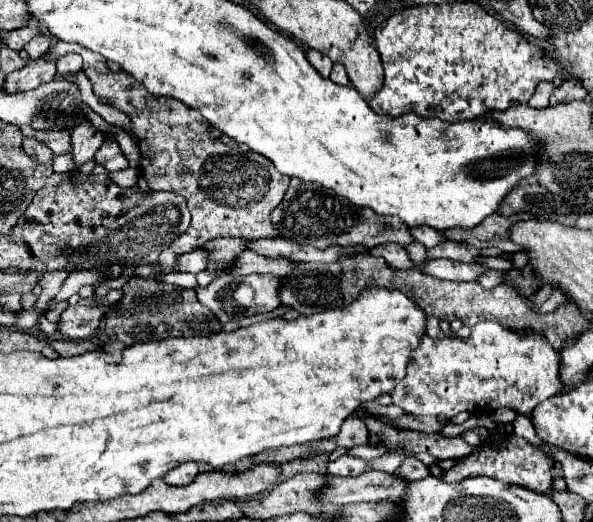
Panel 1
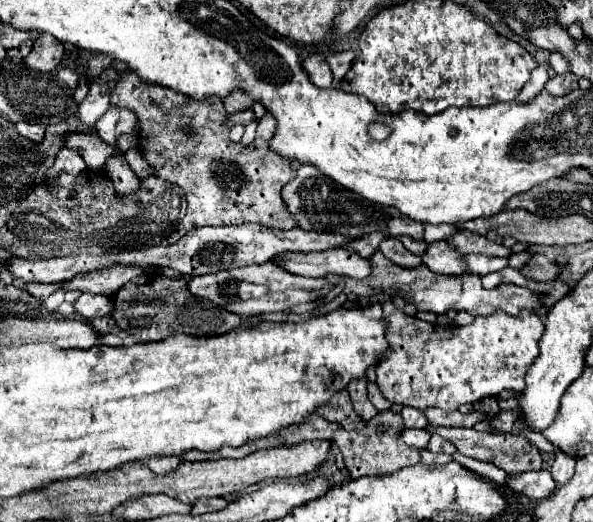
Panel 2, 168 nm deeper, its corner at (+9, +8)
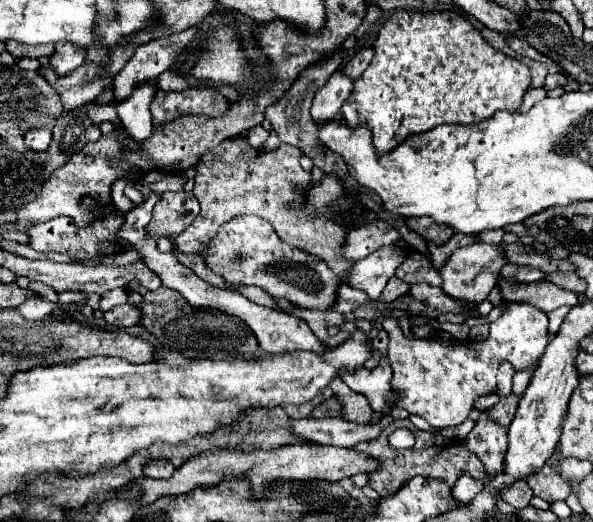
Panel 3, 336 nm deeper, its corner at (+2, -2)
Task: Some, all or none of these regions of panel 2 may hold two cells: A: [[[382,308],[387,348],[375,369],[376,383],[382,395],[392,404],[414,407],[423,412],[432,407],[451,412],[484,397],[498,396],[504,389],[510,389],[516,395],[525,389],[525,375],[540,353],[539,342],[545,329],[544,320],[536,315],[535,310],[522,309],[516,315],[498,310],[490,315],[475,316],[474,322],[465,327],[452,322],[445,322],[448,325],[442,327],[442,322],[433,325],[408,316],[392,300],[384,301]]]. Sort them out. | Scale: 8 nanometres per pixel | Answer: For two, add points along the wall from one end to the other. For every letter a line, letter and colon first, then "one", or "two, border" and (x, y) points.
A: one

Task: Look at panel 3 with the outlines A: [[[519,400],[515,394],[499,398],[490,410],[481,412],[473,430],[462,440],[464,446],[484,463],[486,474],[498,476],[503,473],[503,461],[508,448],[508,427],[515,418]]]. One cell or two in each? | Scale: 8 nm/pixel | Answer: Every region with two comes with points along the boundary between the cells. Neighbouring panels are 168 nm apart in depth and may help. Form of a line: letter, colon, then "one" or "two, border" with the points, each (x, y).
A: two, border (486, 413), (501, 426), (507, 428)

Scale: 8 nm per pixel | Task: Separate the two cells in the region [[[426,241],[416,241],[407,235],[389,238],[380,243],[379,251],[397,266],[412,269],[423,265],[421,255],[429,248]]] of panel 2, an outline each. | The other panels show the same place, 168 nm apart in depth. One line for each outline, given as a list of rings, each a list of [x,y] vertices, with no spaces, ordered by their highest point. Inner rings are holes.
[[[402,235],[399,237],[395,237],[396,239],[399,239],[399,241],[404,244],[409,251],[414,253],[414,255],[424,255],[426,253],[427,249],[429,248],[429,244],[426,244],[426,241],[416,241],[416,239],[412,239],[412,237],[409,237],[407,235]]]
[[[389,238],[380,243],[379,251],[397,266],[412,269],[423,265],[421,256],[414,255],[399,239]]]

